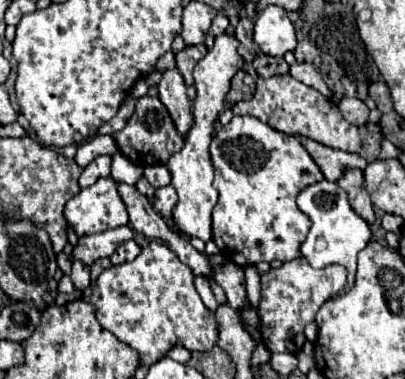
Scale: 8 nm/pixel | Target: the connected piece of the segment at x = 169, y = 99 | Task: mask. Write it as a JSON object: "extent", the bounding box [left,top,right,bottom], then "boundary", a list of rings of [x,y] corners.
{"extent":[159,67,193,135],"boundary":[[[177,67],[167,69],[163,73],[163,79],[159,83],[159,99],[175,119],[179,135],[185,135],[193,125],[193,115],[191,115],[191,101],[185,93],[185,81]]]}

